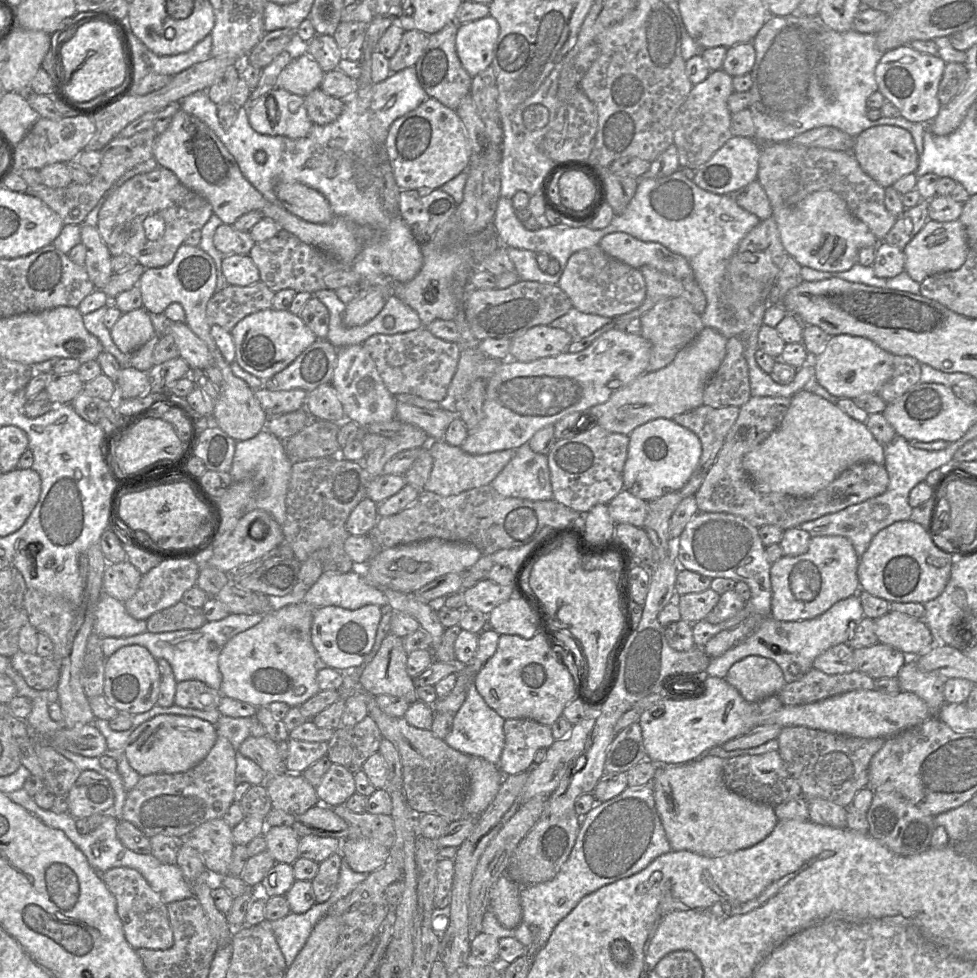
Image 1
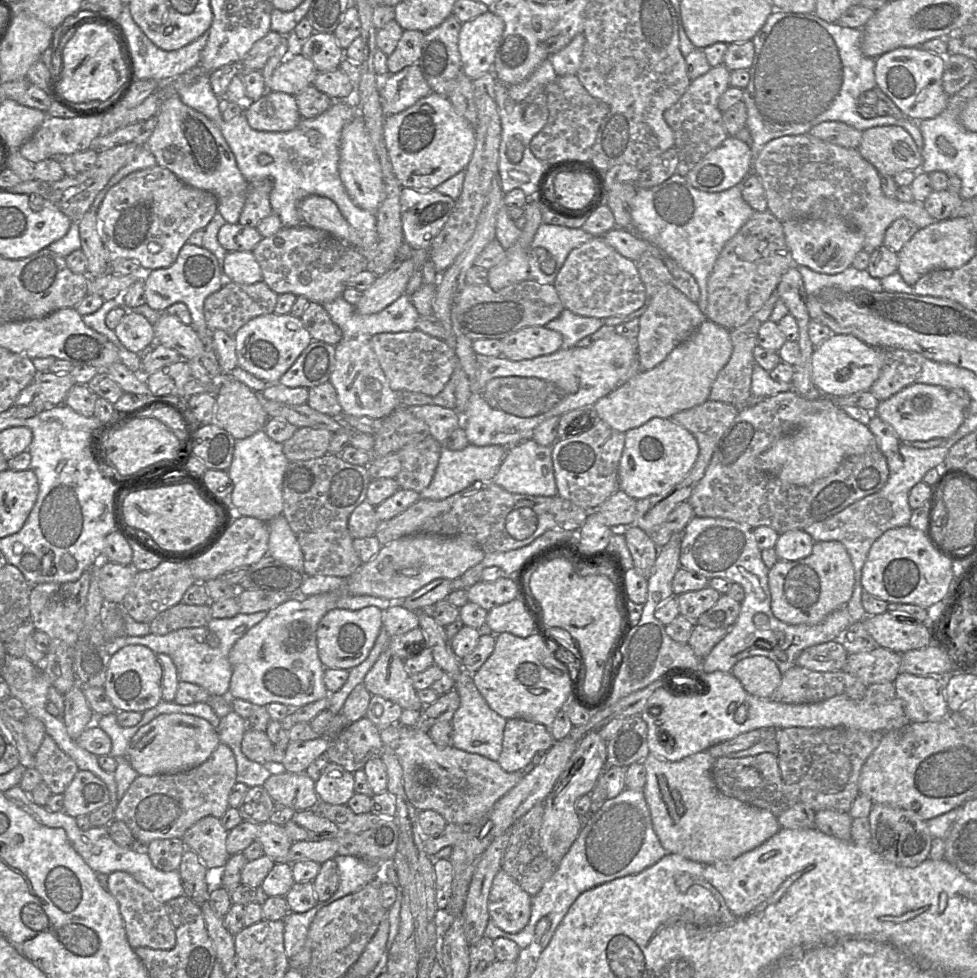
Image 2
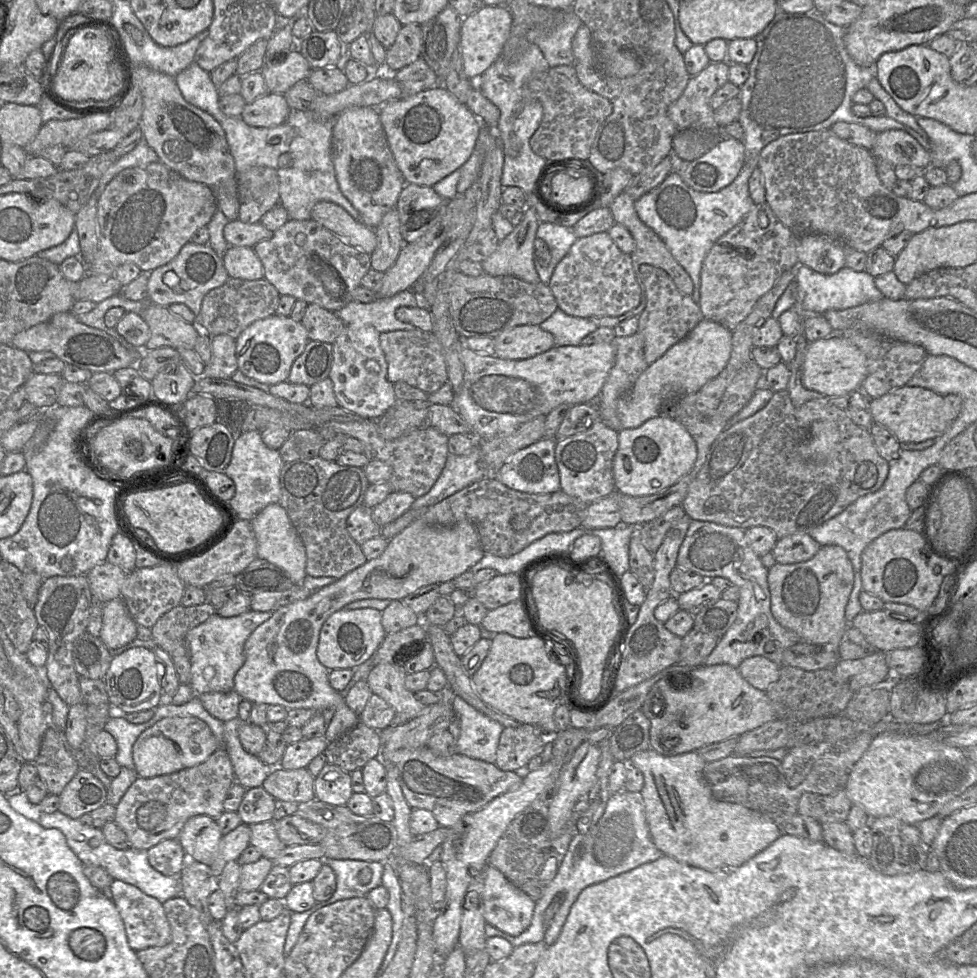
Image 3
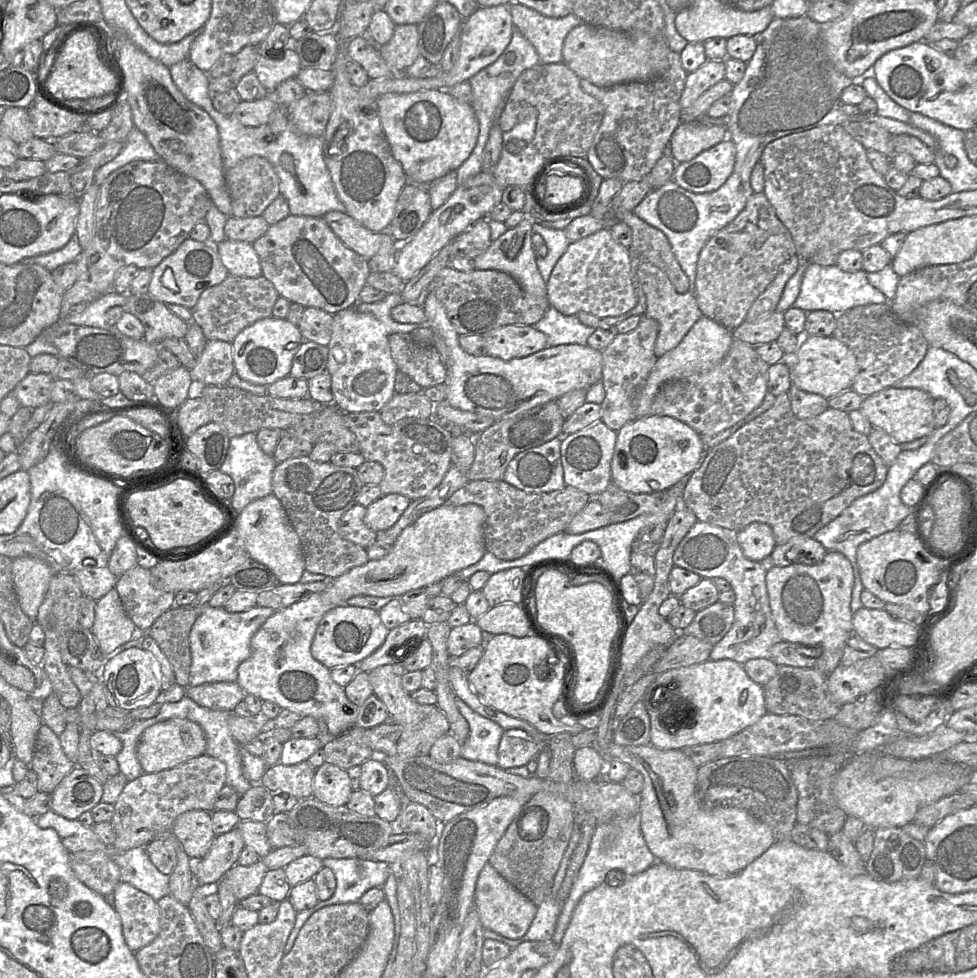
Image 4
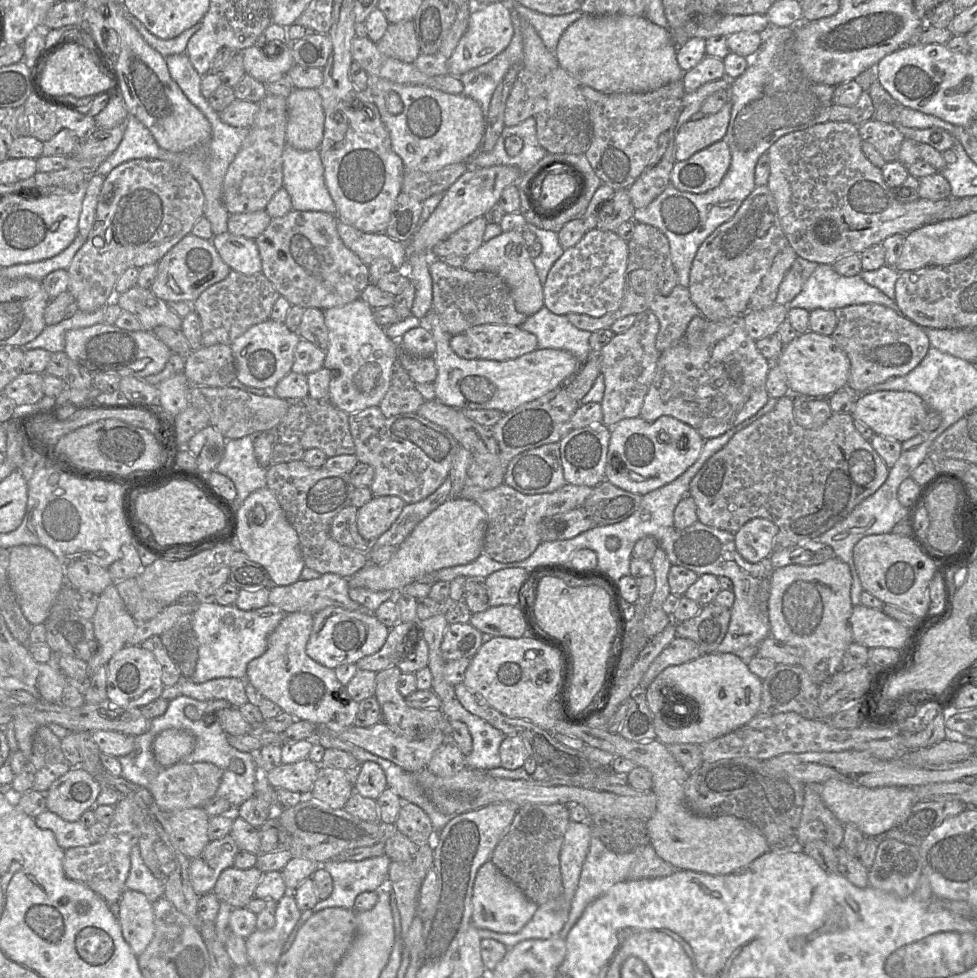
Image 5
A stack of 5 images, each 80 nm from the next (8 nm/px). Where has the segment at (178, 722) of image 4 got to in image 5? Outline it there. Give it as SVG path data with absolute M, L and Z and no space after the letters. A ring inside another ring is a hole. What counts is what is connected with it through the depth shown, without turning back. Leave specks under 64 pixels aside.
M170 728L160 732L153 741L153 754L163 768L180 763L195 747L195 737L184 730Z

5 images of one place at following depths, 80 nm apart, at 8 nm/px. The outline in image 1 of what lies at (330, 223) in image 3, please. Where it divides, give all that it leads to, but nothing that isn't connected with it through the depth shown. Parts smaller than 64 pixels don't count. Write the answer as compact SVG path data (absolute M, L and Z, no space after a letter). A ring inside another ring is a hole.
M278 182L275 193L279 202L302 220L326 224L335 218L325 196L309 186L298 182Z

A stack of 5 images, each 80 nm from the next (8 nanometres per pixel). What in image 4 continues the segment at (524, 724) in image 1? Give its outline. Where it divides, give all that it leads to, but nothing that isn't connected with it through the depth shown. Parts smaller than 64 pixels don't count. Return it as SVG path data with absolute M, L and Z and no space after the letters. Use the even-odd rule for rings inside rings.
M516 730L503 732L498 747L498 767L506 770L526 766L533 756L537 756L538 745L524 733Z

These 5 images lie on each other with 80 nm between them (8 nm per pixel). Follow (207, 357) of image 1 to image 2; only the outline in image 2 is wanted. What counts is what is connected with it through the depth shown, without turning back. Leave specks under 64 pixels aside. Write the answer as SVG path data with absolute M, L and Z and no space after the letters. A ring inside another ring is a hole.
M163 312L152 326L152 347L162 345L176 350L183 360L200 360L205 345L192 325L186 325L178 317Z

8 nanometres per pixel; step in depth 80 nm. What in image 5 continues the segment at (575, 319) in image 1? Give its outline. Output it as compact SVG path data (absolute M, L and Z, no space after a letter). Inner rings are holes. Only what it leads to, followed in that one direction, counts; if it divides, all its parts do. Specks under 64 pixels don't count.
M542 307L519 326L537 338L538 349L559 349L572 354L580 363L585 363L592 352L589 346L591 332L578 329L566 315L556 315Z

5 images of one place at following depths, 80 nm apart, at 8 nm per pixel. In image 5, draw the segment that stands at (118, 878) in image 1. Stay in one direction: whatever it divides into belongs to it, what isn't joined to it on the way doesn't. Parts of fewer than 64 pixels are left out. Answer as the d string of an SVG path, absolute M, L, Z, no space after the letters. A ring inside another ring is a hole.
M125 889L118 904L122 935L133 953L138 956L154 936L153 903L143 893Z

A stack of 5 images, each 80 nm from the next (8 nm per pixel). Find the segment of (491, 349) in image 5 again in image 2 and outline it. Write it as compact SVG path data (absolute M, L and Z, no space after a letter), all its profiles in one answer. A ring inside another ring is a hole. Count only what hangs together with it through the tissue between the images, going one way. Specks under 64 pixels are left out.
M545 326L525 327L500 340L502 356L513 361L553 354L560 350L563 344L562 335Z

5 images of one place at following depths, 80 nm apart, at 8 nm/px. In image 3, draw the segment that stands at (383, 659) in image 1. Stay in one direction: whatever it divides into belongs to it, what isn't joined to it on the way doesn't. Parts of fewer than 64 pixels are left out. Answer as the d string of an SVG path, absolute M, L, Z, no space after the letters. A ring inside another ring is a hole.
M398 656L398 663L384 662L375 665L366 682L373 694L384 699L397 714L406 715L410 720L419 716L427 706L406 688L406 676L404 662L400 661Z

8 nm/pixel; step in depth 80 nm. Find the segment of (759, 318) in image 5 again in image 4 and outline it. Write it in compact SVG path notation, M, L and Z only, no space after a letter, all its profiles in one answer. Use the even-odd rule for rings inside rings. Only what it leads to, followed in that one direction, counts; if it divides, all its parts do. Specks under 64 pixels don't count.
M774 311L768 317L757 322L744 320L731 330L732 336L753 346L776 341L785 327L784 314Z

